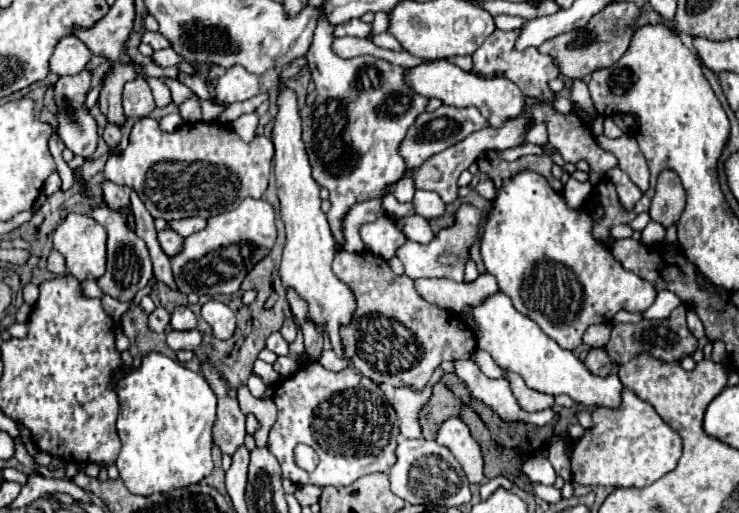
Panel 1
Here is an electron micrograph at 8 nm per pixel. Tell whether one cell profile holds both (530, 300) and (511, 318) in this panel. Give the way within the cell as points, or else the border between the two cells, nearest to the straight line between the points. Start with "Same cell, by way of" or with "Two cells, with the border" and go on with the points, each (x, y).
Two cells, with the border (499, 291), (509, 296), (514, 308), (520, 314), (534, 320), (546, 336), (555, 340), (562, 348), (574, 353)

